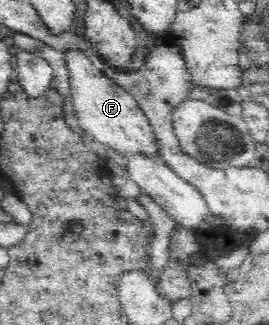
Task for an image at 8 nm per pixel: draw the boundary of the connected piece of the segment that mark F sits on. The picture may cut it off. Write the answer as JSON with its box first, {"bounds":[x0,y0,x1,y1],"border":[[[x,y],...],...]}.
{"bounds":[65,52,161,160],"border":[[[66,52],[65,61],[70,76],[70,94],[73,97],[75,117],[79,127],[85,132],[86,140],[107,144],[109,148],[117,150],[125,158],[143,154],[143,157],[151,160],[161,160],[155,131],[137,100],[97,70],[87,56]]]}

